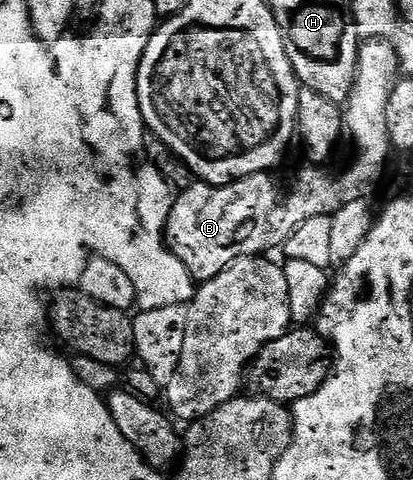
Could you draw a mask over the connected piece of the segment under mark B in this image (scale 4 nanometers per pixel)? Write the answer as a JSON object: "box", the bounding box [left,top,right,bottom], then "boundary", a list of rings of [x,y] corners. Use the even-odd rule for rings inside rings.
{"box":[166,166,363,282],"boundary":[[[306,166],[306,169],[293,180],[286,176],[277,184],[273,180],[273,175],[257,172],[251,176],[245,176],[239,180],[234,180],[230,184],[203,184],[193,182],[181,193],[180,191],[174,197],[174,205],[168,214],[166,223],[166,246],[188,270],[190,277],[196,282],[205,282],[216,278],[220,270],[224,270],[232,262],[236,262],[245,256],[260,256],[270,254],[273,248],[281,249],[287,239],[296,229],[307,222],[310,218],[316,218],[317,215],[333,216],[346,203],[359,199],[363,191],[363,184],[358,181],[357,175],[353,171],[346,172],[343,176],[330,176],[318,166]],[[330,180],[330,192],[334,197],[330,200],[330,192],[324,185]]]}

